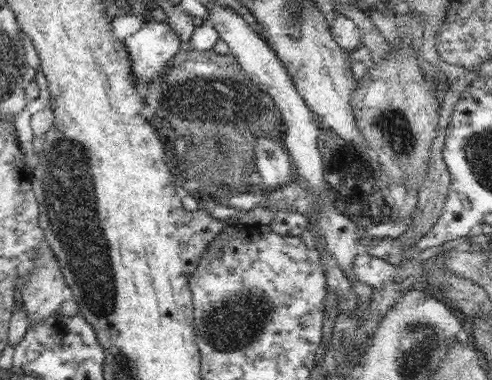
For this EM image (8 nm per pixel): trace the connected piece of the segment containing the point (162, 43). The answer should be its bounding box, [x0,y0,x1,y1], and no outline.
[125,21,180,83]

